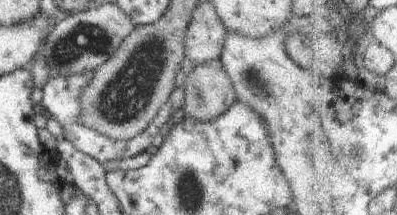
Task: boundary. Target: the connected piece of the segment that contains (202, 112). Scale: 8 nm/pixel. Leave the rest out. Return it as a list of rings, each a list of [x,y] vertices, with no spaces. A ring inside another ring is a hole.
[[[219,59],[197,64],[184,81],[183,111],[189,119],[213,121],[236,101],[233,85]]]

